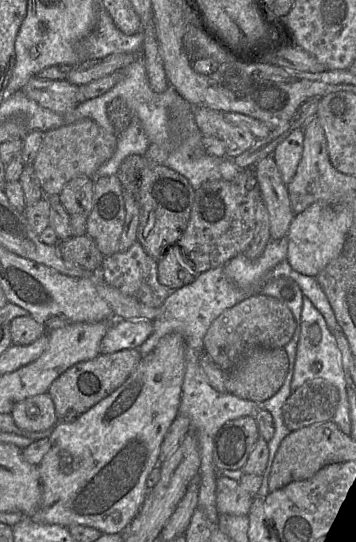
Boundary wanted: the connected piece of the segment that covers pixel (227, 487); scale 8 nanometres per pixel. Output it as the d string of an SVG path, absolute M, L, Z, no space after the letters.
M217 477L216 508L219 514L248 516L254 498L237 481Z

